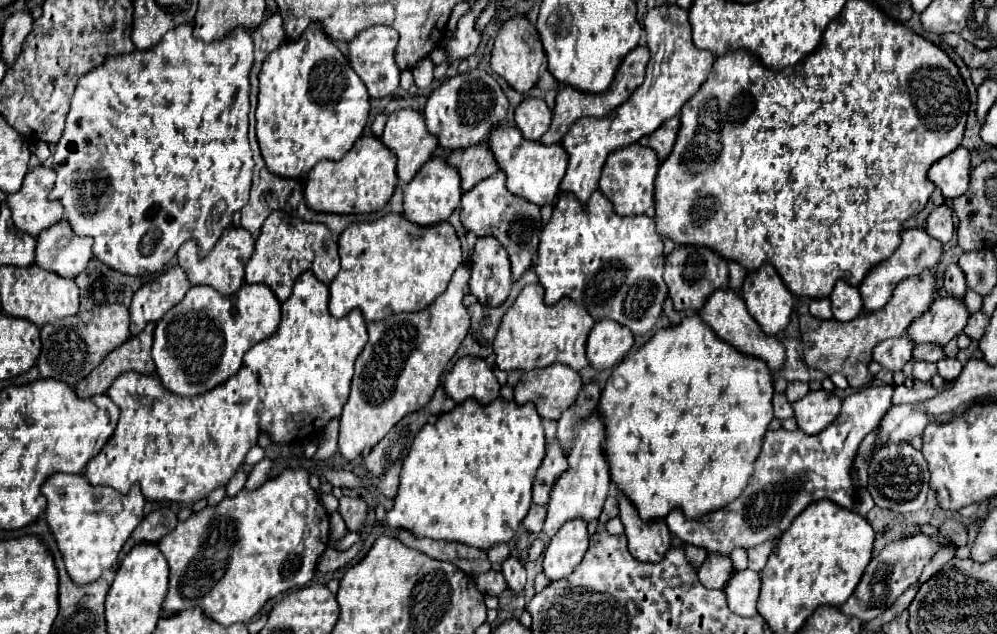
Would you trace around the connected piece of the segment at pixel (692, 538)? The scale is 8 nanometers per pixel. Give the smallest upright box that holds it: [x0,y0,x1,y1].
[665,384,895,554]

